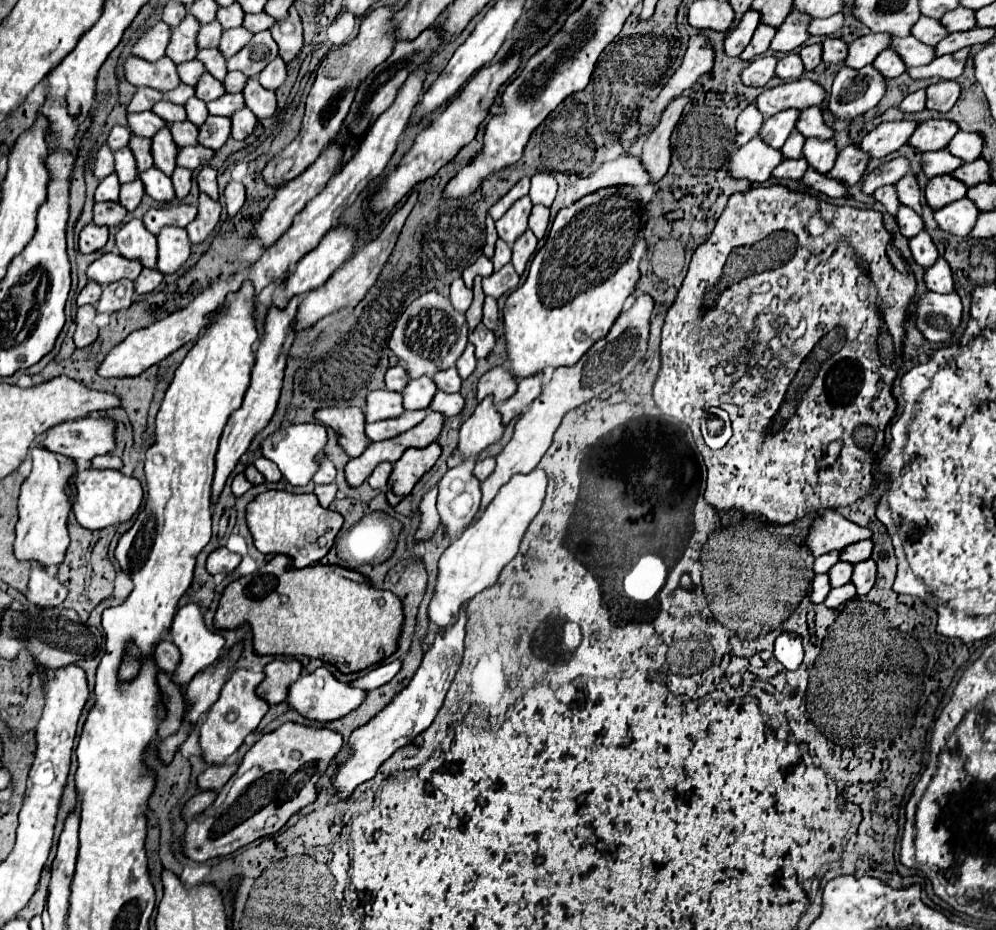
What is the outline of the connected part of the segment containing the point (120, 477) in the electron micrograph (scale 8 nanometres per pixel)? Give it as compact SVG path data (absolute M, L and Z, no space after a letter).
M85 469L77 471L73 477L77 487L77 499L73 503L73 513L81 527L85 529L105 529L109 525L119 525L129 521L143 503L143 487L139 479L123 475L119 469Z

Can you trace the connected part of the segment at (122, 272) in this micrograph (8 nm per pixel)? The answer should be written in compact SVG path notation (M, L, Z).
M103 253L97 261L93 261L87 269L87 277L107 285L113 283L117 279L131 279L135 281L141 273L143 265L139 261L133 259L123 259L123 255L119 253Z

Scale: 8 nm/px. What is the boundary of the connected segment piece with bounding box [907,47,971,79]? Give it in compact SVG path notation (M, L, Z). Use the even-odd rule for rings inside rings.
M969 47L959 49L957 53L951 55L941 55L935 61L931 61L925 67L915 67L915 69L907 69L909 75L913 75L913 79L927 79L927 77L939 77L939 79L957 79L963 69L965 63L969 59Z

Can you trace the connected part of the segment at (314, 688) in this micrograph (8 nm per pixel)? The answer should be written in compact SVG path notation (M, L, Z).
M319 667L315 673L307 673L303 675L297 683L293 683L293 687L289 687L289 699L287 703L297 709L301 715L309 717L309 719L317 719L317 721L333 721L343 717L345 713L357 709L367 697L367 691L353 687L351 683L339 681L331 669L327 667Z

